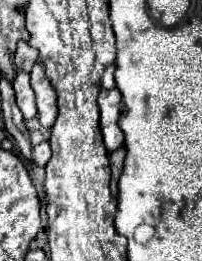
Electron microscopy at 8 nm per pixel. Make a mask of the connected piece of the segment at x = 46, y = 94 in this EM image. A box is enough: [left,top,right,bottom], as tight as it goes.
[31,63,57,129]

